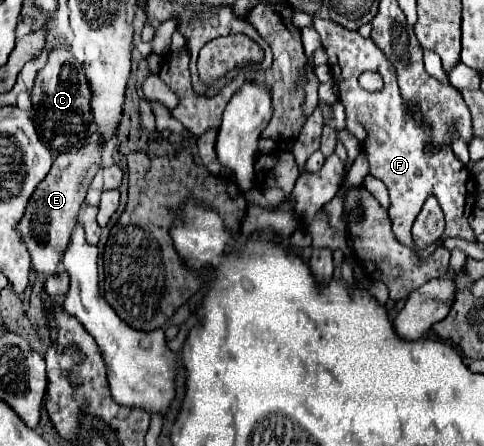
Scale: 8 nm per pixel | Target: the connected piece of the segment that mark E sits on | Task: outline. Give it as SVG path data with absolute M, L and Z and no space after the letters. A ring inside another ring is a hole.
M93 143L89 147L81 147L73 153L59 153L51 165L47 177L37 185L29 205L25 207L25 217L17 223L17 233L21 233L21 241L29 249L33 269L41 273L55 273L61 261L63 251L69 245L69 237L77 223L77 213L81 203L85 201L85 191L101 167L101 145Z

